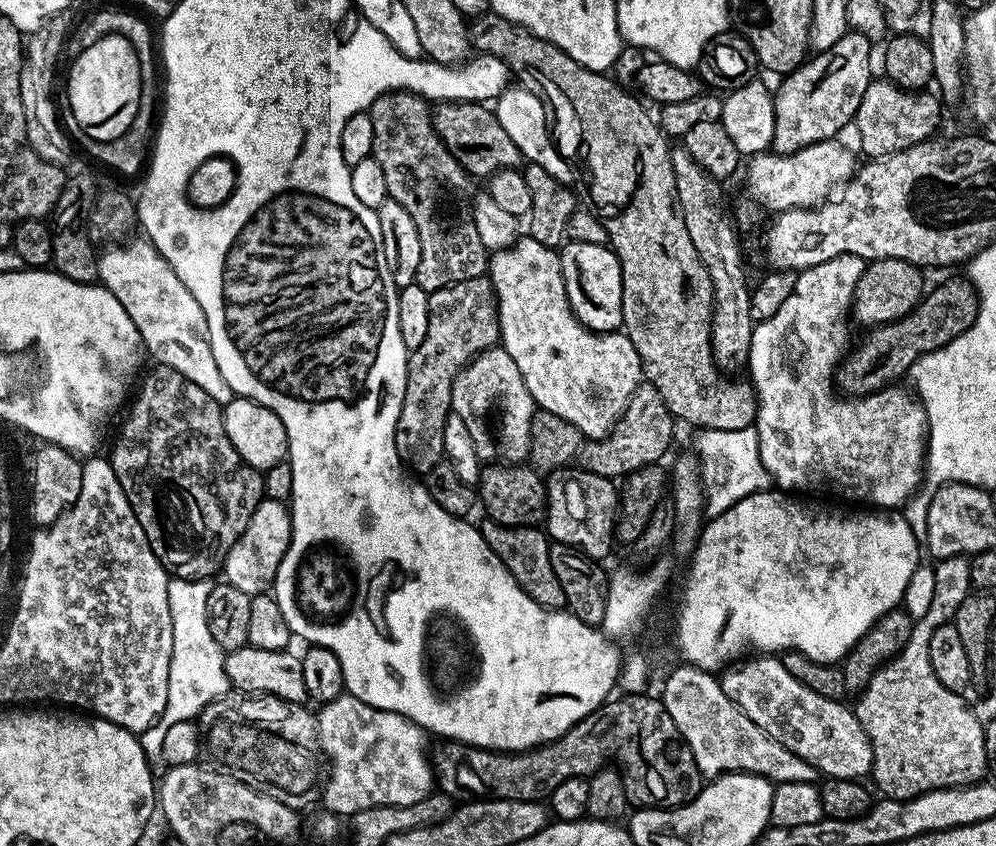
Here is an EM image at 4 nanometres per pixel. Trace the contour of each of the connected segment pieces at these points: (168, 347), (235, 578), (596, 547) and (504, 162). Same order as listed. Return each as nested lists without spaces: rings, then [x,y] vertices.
[[[132,238],[119,246],[109,247],[112,248],[109,252],[101,251],[99,253],[99,283],[106,290],[110,290],[110,294],[114,294],[114,298],[118,298],[118,302],[122,302],[126,314],[130,314],[130,322],[134,322],[134,326],[138,326],[140,343],[146,349],[147,355],[149,352],[154,359],[160,360],[156,362],[182,374],[190,382],[194,382],[194,386],[202,386],[202,390],[206,390],[206,394],[210,394],[210,398],[214,398],[214,402],[218,402],[221,406],[229,404],[234,397],[230,386],[226,384],[226,378],[222,378],[222,373],[218,370],[218,362],[214,360],[214,350],[211,349],[211,342],[208,340],[208,323],[206,314],[202,314],[202,306],[198,306],[194,294],[190,294],[190,290],[186,290],[182,278],[178,278],[178,274],[174,274],[174,270],[166,262],[166,258],[162,258],[156,251],[152,241],[147,238],[136,239]]]
[[[261,500],[254,510],[246,530],[240,540],[226,554],[222,576],[225,581],[247,596],[254,597],[267,593],[278,574],[278,566],[282,566],[282,558],[290,546],[292,537],[292,513],[289,505],[283,500]]]
[[[565,466],[557,468],[547,477],[546,487],[548,489],[547,535],[555,543],[569,544],[571,548],[584,553],[589,560],[604,562],[612,552],[616,535],[620,507],[617,485],[609,477]]]
[[[439,101],[432,111],[432,125],[435,132],[439,134],[440,140],[447,149],[450,150],[451,156],[464,167],[465,173],[469,177],[481,176],[487,178],[501,172],[503,168],[519,169],[522,164],[523,156],[503,129],[501,122],[498,120],[495,111],[477,101]]]

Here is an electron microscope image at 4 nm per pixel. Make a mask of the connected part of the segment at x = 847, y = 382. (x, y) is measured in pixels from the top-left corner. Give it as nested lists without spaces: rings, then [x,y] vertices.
[[[961,278],[961,280],[948,280],[945,284],[940,284],[936,289],[929,291],[916,305],[914,311],[906,314],[902,318],[890,321],[889,324],[881,324],[873,327],[872,332],[860,345],[853,347],[845,355],[841,365],[836,370],[834,384],[845,397],[855,398],[858,396],[868,396],[872,392],[881,392],[883,388],[895,385],[897,382],[909,375],[918,362],[926,354],[946,346],[954,338],[962,335],[969,326],[976,320],[976,311],[980,308],[980,297],[975,288],[972,287],[971,280]]]

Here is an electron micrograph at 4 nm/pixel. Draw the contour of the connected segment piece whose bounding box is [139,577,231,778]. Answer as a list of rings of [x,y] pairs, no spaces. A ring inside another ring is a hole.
[[[173,577],[168,581],[167,597],[170,601],[171,626],[174,648],[171,650],[170,678],[167,680],[166,706],[159,719],[146,731],[139,733],[140,745],[146,754],[153,777],[165,771],[162,744],[168,730],[179,722],[193,721],[202,709],[218,697],[227,695],[231,689],[225,672],[225,653],[210,635],[209,620],[206,618],[206,602],[214,582],[207,580],[184,580]]]

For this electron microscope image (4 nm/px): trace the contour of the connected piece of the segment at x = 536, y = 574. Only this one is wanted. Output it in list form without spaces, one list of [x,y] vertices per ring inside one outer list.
[[[487,518],[481,520],[478,527],[486,546],[490,546],[490,550],[502,561],[506,570],[510,570],[520,589],[530,594],[530,598],[534,598],[534,602],[544,608],[563,609],[566,605],[566,594],[562,594],[562,585],[554,574],[554,566],[550,566],[549,537],[539,527],[515,528],[502,526]]]

